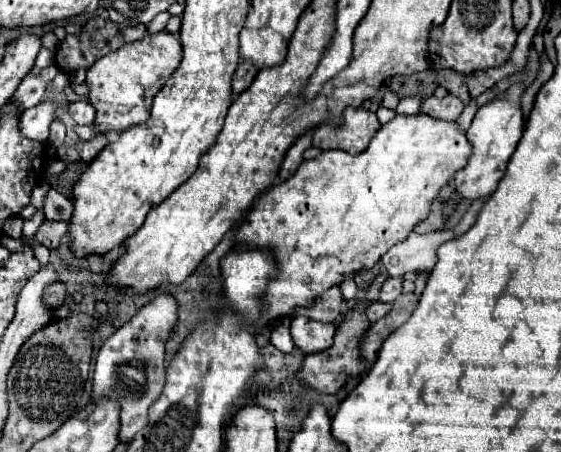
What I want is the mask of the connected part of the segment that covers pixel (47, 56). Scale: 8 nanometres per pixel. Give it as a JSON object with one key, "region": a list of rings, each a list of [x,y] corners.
{"region":[[[42,47],[37,55],[35,65],[29,73],[37,75],[41,72],[41,69],[48,67],[54,62],[54,53],[47,48]]]}

